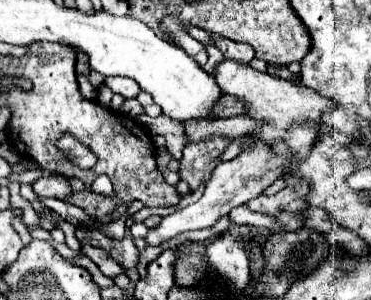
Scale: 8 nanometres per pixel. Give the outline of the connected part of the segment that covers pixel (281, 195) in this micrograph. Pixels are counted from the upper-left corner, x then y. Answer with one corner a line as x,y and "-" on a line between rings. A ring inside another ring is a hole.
289,177
285,189
281,189
277,195
273,195
273,197
259,195
259,197
251,199
247,203
247,207
251,211
267,213
267,215
281,219
283,231
297,231
299,227
303,227
303,223
293,213
307,209
307,201
303,201
303,191
307,191
307,187
303,187
303,183
299,183
299,179

